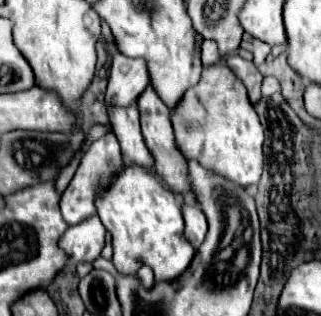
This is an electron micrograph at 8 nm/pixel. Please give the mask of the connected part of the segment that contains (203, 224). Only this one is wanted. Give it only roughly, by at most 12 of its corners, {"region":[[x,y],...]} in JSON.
{"region":[[181,206],[185,236],[199,248],[207,218],[199,206]]}

